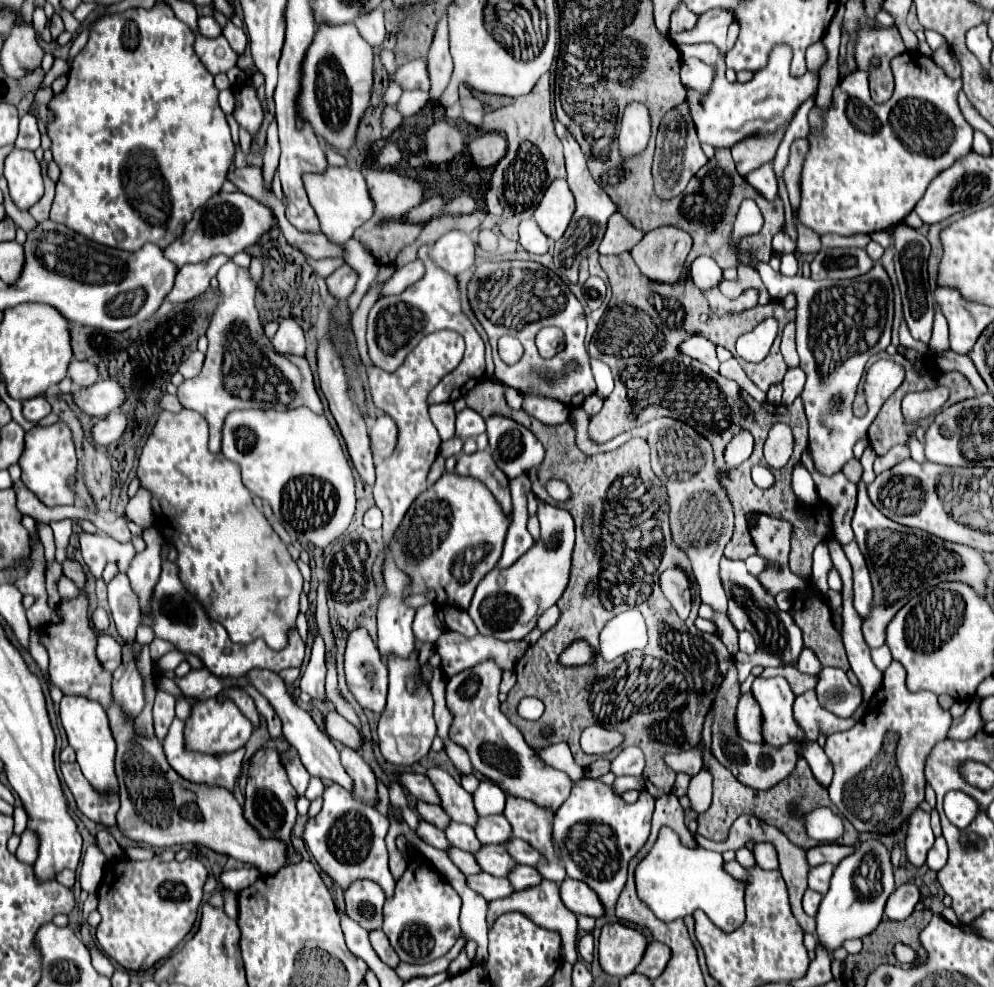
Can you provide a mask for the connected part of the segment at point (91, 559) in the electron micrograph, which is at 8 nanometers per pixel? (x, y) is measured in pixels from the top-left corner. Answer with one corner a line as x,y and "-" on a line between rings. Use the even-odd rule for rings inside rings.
81,532
79,544
81,544
83,562
87,564
89,572
97,578
101,576
107,562
115,562
120,572
126,573
131,558
136,554
133,542
117,542
109,536
103,536
103,534

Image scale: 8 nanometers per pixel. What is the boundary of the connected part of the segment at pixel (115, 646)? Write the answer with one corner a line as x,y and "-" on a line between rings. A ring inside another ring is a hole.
99,634
95,654
97,654
101,666
107,668
109,672
115,672
115,668
121,664
121,644
107,634

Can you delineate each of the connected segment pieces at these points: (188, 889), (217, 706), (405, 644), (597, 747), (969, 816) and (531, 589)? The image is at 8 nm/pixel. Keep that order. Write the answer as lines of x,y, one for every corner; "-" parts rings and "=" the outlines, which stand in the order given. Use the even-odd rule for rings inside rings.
121,858
105,872
97,892
101,914
97,938
101,950
127,970
149,970
189,934
203,900
207,876
207,868
197,858
167,864
157,858
149,862
=
197,700
191,708
191,716
185,720
185,748
203,754
227,754
245,746
253,732
251,722
239,712
231,700
=
385,562
385,586
387,586
387,596
379,600
379,612
377,612
377,624
379,624
379,640
377,640
377,648
383,654
383,662
387,662
387,656
399,656
399,658
407,658
417,650
415,644
415,636
411,630
411,622
415,616
415,608
409,608
403,604
403,590
409,584
409,578
391,562
=
599,724
585,728
583,734
581,734
581,748
583,748
583,752
595,754
595,756
601,756
601,754
611,752
621,742
623,742
623,736
619,732
605,730
=
949,792
945,796
945,814
955,826
963,828
965,824
969,824
975,818
977,802
971,800
971,796
967,796
963,792
=
539,504
537,518
541,528
545,528
545,542
539,540
511,568
493,568
475,590
469,616
483,636
495,636
505,642
523,640
535,628
541,612
561,598
569,582
571,552
575,546
573,518
567,510
551,504

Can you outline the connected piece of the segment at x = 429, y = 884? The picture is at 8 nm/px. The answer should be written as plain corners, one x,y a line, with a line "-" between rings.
415,852
407,872
397,882
395,896
383,906
383,932
387,934
401,962
427,964
447,954
447,950
457,942
461,934
459,912
459,894
447,884
447,880
443,880
443,876
439,876
439,872
423,858
423,854

